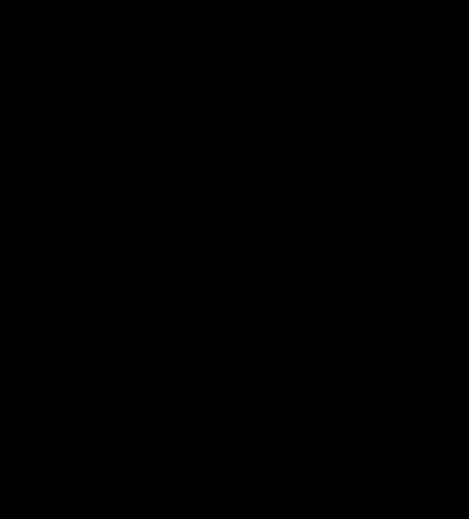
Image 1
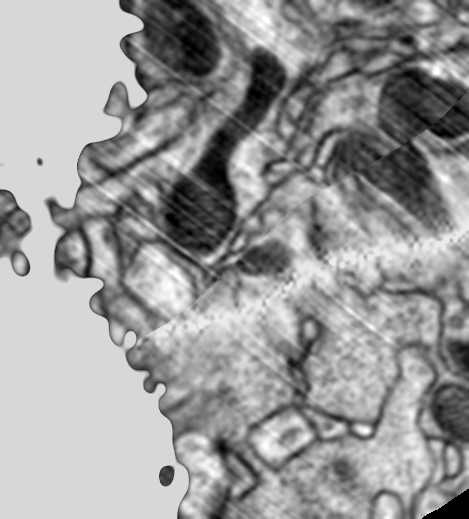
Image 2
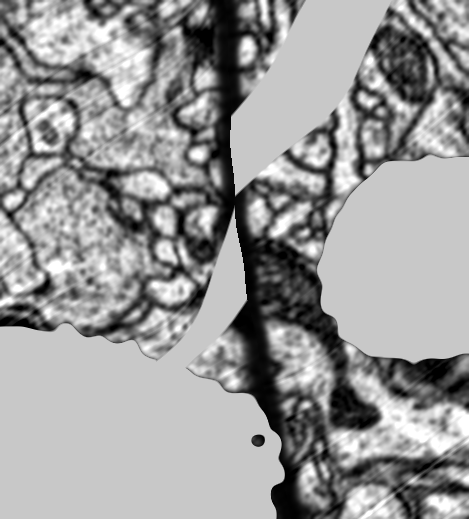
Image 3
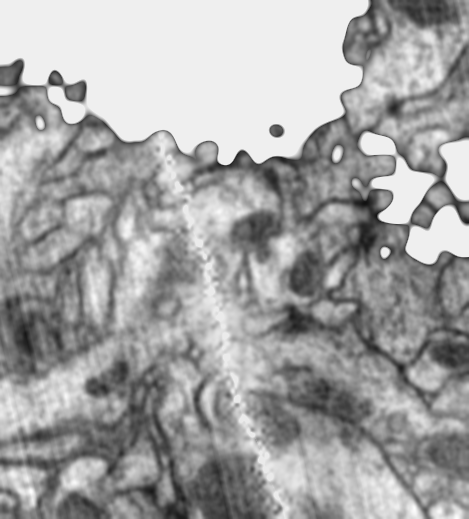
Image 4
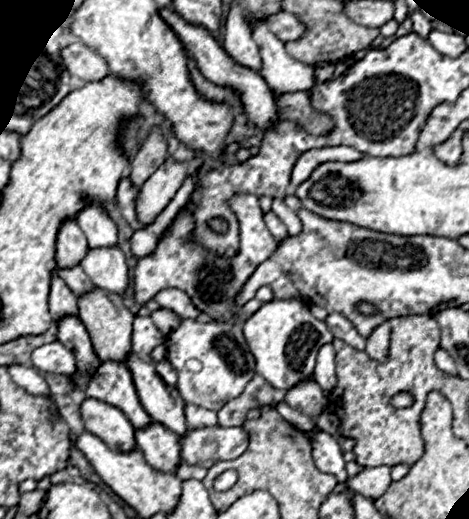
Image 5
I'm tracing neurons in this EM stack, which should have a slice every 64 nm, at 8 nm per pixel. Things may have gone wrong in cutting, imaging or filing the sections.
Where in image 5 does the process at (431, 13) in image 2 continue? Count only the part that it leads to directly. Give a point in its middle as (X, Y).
(286, 26)

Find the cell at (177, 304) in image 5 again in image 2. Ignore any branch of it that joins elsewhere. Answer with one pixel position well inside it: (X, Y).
(149, 191)

